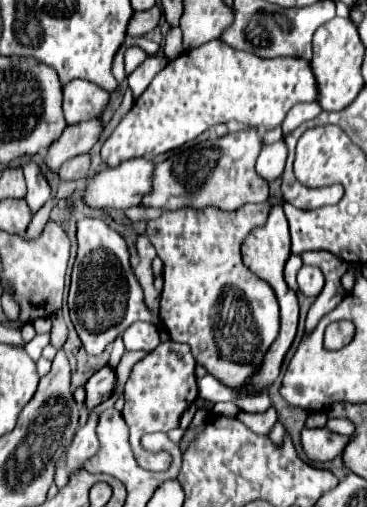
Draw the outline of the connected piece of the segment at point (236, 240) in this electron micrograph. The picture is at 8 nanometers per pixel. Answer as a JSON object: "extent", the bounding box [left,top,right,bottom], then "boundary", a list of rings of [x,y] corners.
{"extent":[147,203,279,389],"boundary":[[[271,203],[243,205],[237,211],[221,211],[215,207],[207,209],[177,209],[163,211],[159,219],[147,223],[147,237],[157,249],[157,255],[163,259],[163,293],[159,317],[173,341],[187,343],[193,351],[193,357],[203,365],[211,375],[215,375],[225,385],[237,389],[241,387],[261,363],[265,351],[275,341],[279,333],[279,303],[277,297],[261,277],[251,273],[241,259],[241,245],[245,237],[261,227],[271,211]]]}

